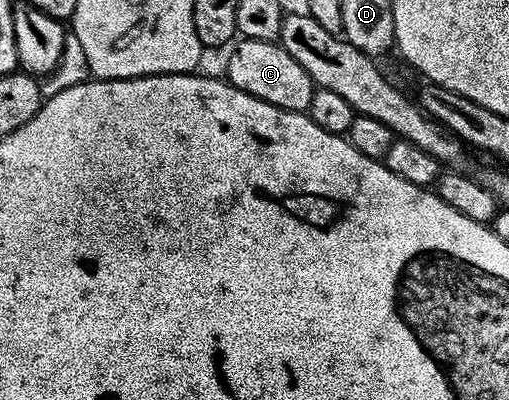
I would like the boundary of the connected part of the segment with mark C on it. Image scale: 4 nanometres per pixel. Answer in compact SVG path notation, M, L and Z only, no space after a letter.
M244 38L237 41L231 50L232 55L228 58L228 74L226 73L226 81L230 85L283 110L308 111L310 100L318 87L310 80L310 72L306 72L306 68L302 68L302 64L298 64L298 60L290 56L290 52L282 49L279 41L263 42Z

